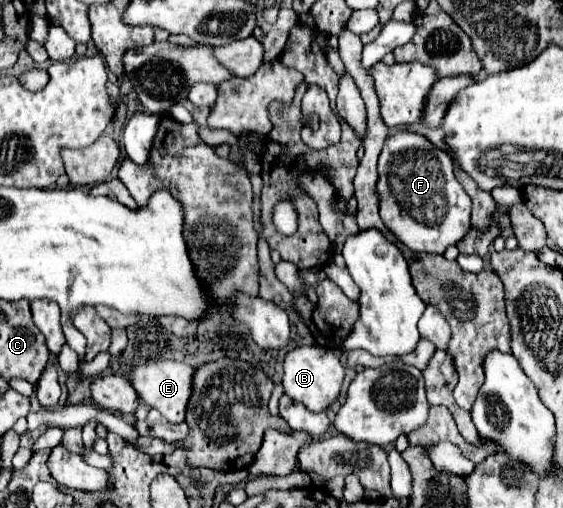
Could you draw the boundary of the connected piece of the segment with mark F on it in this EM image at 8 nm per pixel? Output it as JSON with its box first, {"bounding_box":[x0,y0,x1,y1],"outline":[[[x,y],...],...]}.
{"bounding_box":[377,132,471,254],"outline":[[[399,132],[385,140],[379,156],[377,188],[385,226],[413,252],[445,254],[471,228],[471,198],[453,174],[451,156],[421,134]]]}

